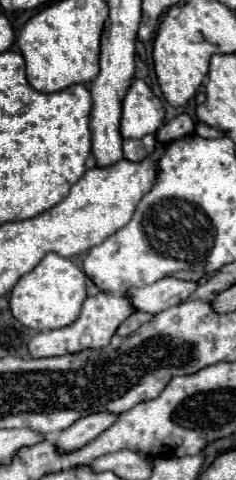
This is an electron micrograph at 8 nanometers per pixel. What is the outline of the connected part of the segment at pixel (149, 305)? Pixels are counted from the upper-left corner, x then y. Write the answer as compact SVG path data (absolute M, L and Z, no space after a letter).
M170 276L144 288L130 288L126 294L132 298L134 308L158 314L170 306L176 306L180 300L186 300L196 288L198 282L186 282Z

